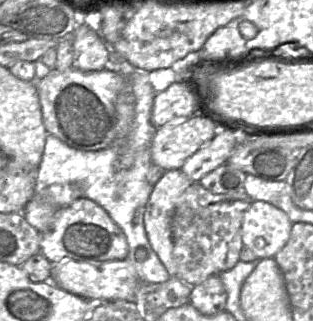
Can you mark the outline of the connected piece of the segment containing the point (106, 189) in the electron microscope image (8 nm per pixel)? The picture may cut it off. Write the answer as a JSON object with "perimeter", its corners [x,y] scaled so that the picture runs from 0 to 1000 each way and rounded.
{"perimeter":[[[348,146],[348,187],[335,218],[380,227],[406,246],[431,302],[428,374],[399,436],[323,470],[278,474],[236,464],[166,417],[150,417],[134,492],[118,526],[115,598],[179,573],[240,573],[262,617],[278,617],[326,645],[396,726],[412,785],[403,810],[425,826],[447,885],[428,938],[447,947],[476,913],[508,900],[543,857],[502,791],[486,776],[463,723],[463,645],[489,592],[470,564],[470,539],[486,514],[482,449],[498,414],[482,383],[482,349],[502,290],[479,252],[476,224],[447,221]]]}

